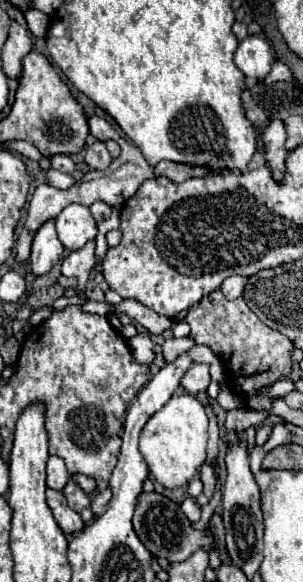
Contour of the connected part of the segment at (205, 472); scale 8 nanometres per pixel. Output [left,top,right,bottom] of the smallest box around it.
[197,464,215,506]

